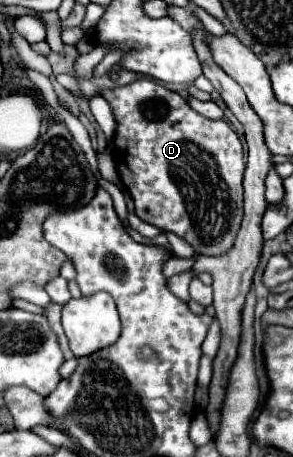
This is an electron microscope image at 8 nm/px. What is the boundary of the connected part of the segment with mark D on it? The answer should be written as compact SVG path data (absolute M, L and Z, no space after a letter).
M137 79L115 89L99 89L99 95L111 105L117 123L113 159L125 189L133 203L137 203L137 217L161 231L173 231L183 237L199 255L221 255L227 251L233 245L243 217L241 181L245 161L237 133L223 119L213 121L195 113L179 93L151 79Z

